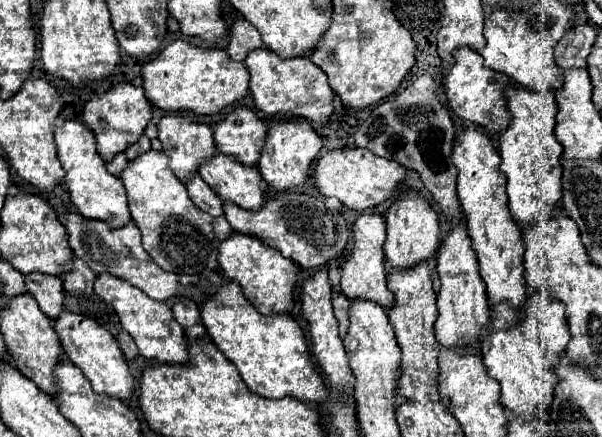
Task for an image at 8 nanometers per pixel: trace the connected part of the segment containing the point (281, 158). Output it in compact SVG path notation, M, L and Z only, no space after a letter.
M301 120L301 122L275 122L275 124L269 124L267 140L265 140L265 146L263 146L257 170L261 172L263 180L267 182L267 186L271 190L287 192L287 190L291 190L295 186L301 186L309 178L309 168L311 168L313 160L317 158L321 146L323 146L321 138L315 134L311 124L305 122L305 120Z

